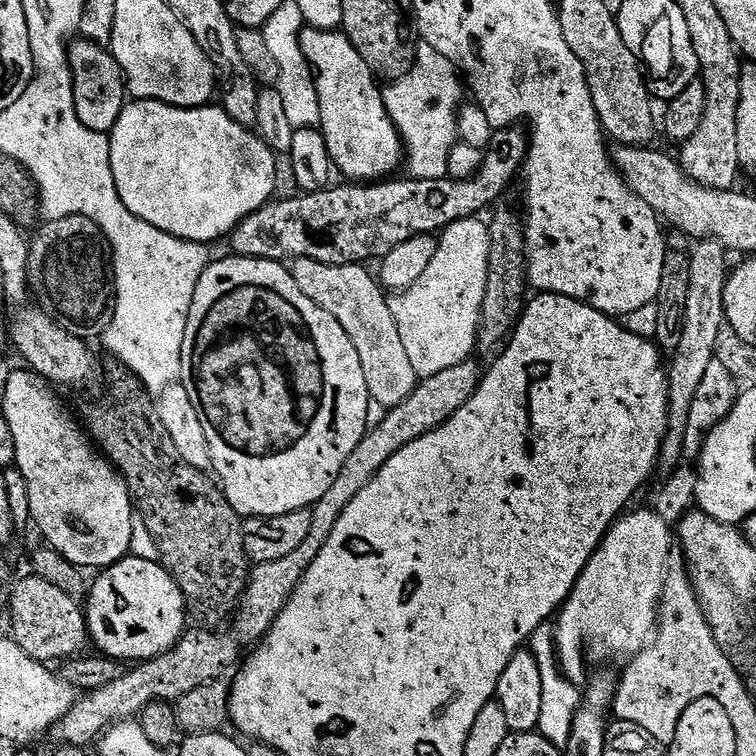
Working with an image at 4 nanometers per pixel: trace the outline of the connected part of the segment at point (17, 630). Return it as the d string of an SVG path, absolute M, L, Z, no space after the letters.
M27 574L12 588L12 632L15 640L30 658L41 662L63 662L75 658L89 647L88 621L83 607L70 594L58 590L46 582L46 578L38 578Z

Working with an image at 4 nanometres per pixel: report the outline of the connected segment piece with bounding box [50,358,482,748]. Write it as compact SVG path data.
M469 358L458 366L450 366L450 370L442 370L442 374L423 377L410 394L410 398L406 398L406 402L388 409L377 428L376 425L369 427L362 442L358 442L354 454L346 458L342 474L334 478L334 486L330 486L330 490L322 494L317 504L312 505L310 534L299 544L298 550L294 550L294 554L286 554L286 558L258 564L251 569L248 585L244 587L244 597L240 599L240 606L236 609L235 617L227 630L212 631L203 626L196 626L193 632L192 629L185 631L178 643L166 654L137 663L133 667L136 669L133 672L132 669L125 671L124 676L118 678L118 682L110 682L98 690L81 695L75 706L52 728L51 739L56 739L57 745L73 744L79 748L88 748L95 745L113 724L139 717L140 712L149 704L175 702L198 690L198 686L224 680L227 672L231 673L241 663L240 651L259 644L272 629L278 614L282 614L282 610L298 590L306 570L310 570L314 558L318 558L322 546L326 546L334 526L338 526L342 510L346 510L346 506L350 506L350 502L358 498L358 493L378 475L382 466L386 466L386 462L390 462L394 454L398 454L398 450L402 450L402 446L418 442L418 438L442 426L450 417L458 414L458 410L462 410L466 402L470 402L482 379L482 368L474 361L475 359Z

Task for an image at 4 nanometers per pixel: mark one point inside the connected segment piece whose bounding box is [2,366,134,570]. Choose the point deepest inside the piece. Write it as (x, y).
(82, 505)

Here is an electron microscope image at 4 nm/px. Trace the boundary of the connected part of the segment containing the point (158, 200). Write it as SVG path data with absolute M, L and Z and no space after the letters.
M132 100L125 103L118 122L112 127L108 136L110 142L110 170L114 170L114 186L118 186L118 198L142 222L150 222L150 226L158 226L158 230L166 230L174 238L189 240L195 244L215 245L215 240L231 237L232 231L240 225L250 214L264 207L273 199L272 191L276 188L276 160L277 153L273 152L252 128L243 128L230 114L226 114L219 106L205 106L203 108L175 108L164 104L161 100Z

